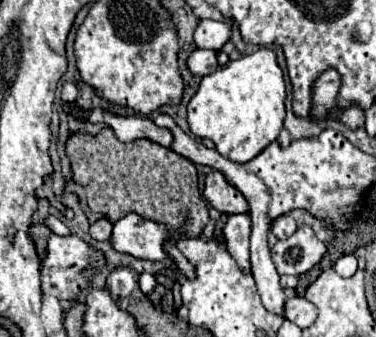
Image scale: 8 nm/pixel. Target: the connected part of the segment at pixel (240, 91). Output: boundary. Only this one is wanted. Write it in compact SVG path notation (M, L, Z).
M259 49L251 55L243 55L237 61L229 61L225 67L217 67L215 73L201 79L197 93L187 103L187 121L193 135L201 139L211 139L215 149L229 161L247 163L263 147L273 143L283 127L285 119L285 79L283 71L275 61L275 53L271 49Z

